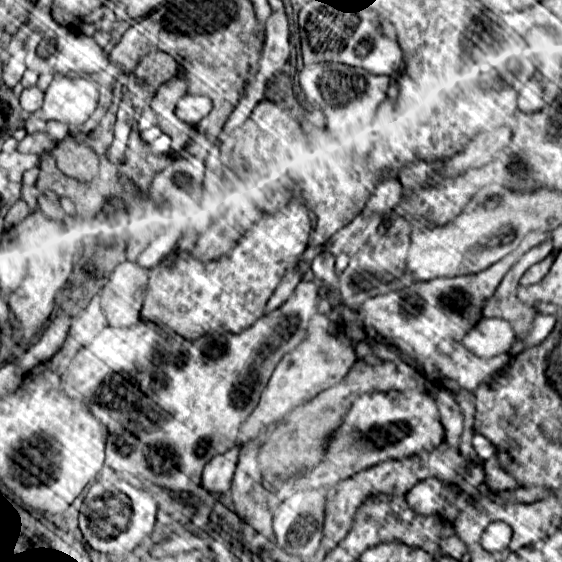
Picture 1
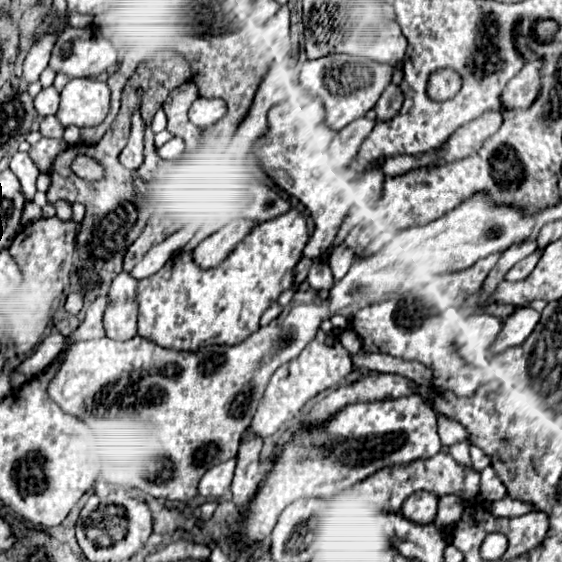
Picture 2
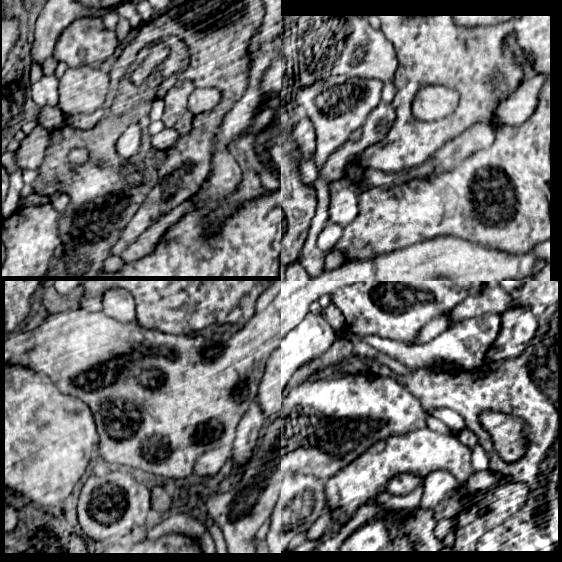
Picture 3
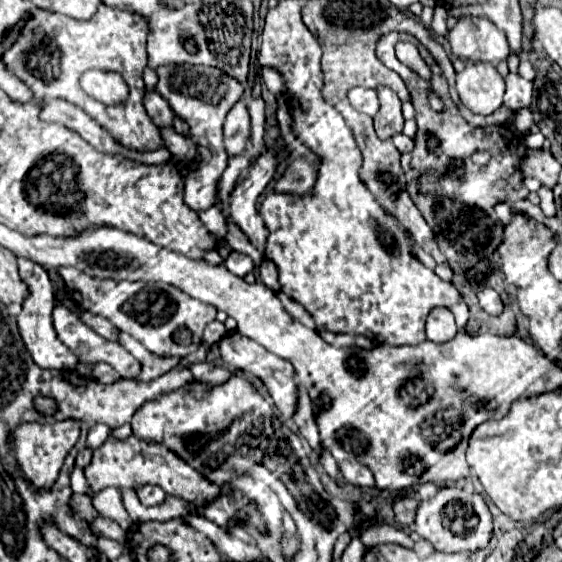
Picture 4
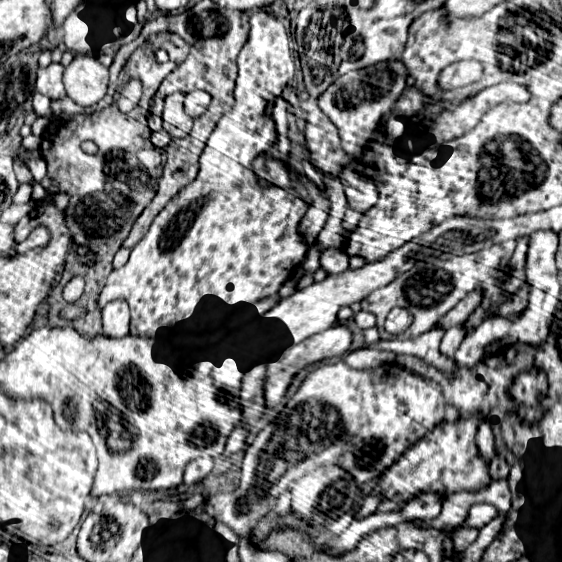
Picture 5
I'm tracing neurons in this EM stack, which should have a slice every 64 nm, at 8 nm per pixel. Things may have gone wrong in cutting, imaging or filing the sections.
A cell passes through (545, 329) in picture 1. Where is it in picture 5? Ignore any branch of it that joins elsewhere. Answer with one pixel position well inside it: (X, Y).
(541, 271)

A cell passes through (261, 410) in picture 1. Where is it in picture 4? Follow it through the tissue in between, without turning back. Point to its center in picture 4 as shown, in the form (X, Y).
(237, 352)

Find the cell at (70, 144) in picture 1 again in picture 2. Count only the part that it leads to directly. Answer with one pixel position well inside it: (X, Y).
(86, 167)

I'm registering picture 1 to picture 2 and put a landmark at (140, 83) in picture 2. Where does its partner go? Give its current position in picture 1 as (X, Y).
(126, 79)

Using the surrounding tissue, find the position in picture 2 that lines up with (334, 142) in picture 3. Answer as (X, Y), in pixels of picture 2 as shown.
(348, 122)

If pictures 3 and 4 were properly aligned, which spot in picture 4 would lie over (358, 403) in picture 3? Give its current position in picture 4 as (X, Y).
(193, 416)

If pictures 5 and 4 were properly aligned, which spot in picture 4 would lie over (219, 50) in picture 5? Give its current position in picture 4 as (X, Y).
(339, 40)

